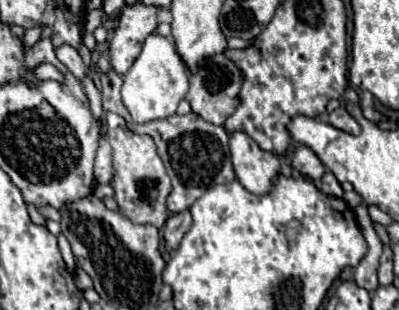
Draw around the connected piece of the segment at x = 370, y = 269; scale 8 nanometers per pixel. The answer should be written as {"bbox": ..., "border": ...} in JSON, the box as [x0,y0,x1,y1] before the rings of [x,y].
{"bbox":[354,204,382,292],"border":[[[366,204],[356,206],[354,212],[356,212],[356,218],[360,222],[362,234],[364,234],[366,242],[368,242],[368,248],[370,248],[368,254],[364,256],[364,260],[354,270],[354,282],[360,288],[364,288],[364,290],[374,292],[378,288],[378,276],[376,276],[376,272],[378,272],[378,260],[380,260],[380,254],[382,254],[382,242],[380,242],[380,238],[376,236],[374,228],[372,228],[372,220],[368,216]]]}

